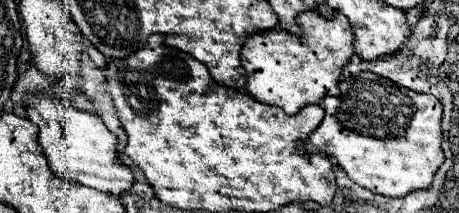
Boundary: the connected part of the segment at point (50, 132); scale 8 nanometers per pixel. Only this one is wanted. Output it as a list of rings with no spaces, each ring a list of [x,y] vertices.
[[[41,94],[27,96],[27,114],[33,124],[39,128],[39,144],[43,154],[47,156],[49,166],[61,176],[71,182],[79,182],[83,186],[95,188],[99,192],[107,192],[113,196],[121,196],[129,192],[135,182],[135,176],[127,164],[117,158],[117,136],[107,130],[103,120],[89,112],[71,110],[63,104],[61,98],[49,96],[43,98]]]

